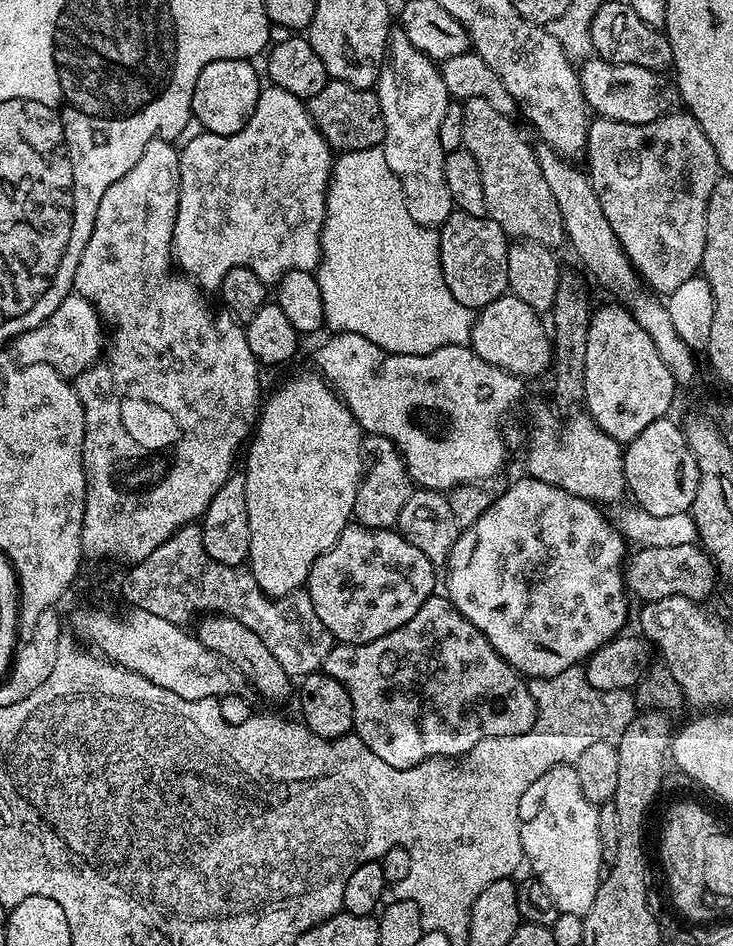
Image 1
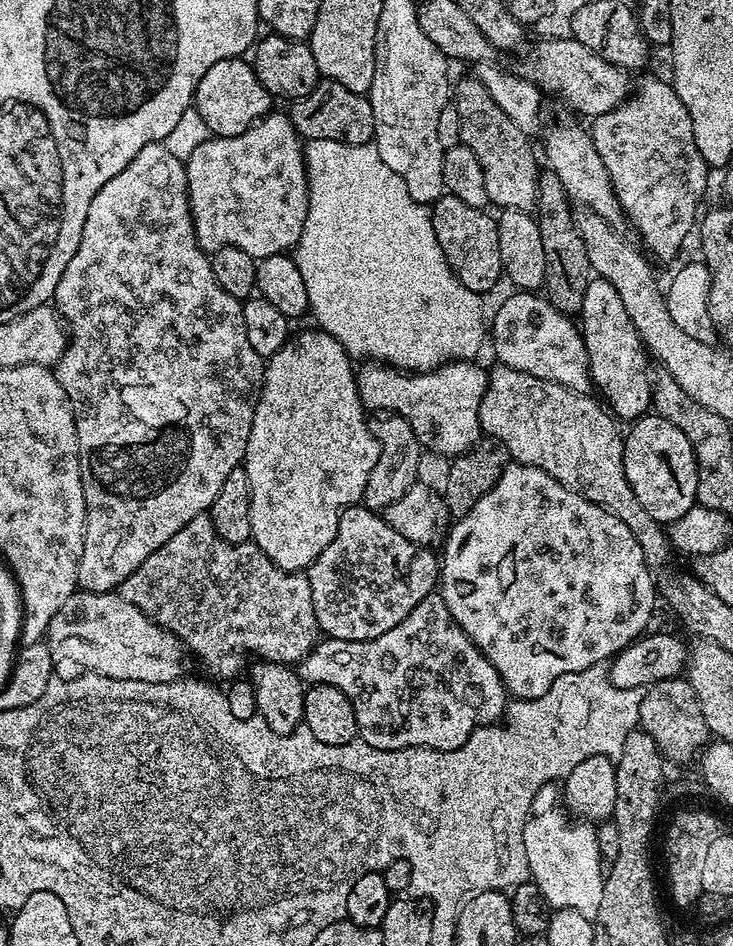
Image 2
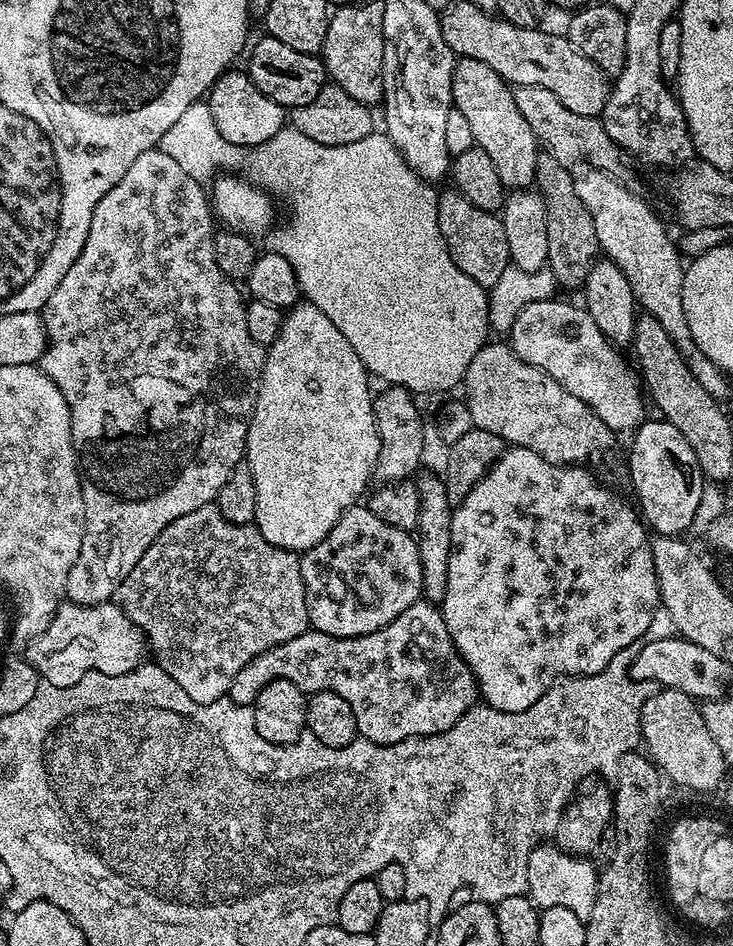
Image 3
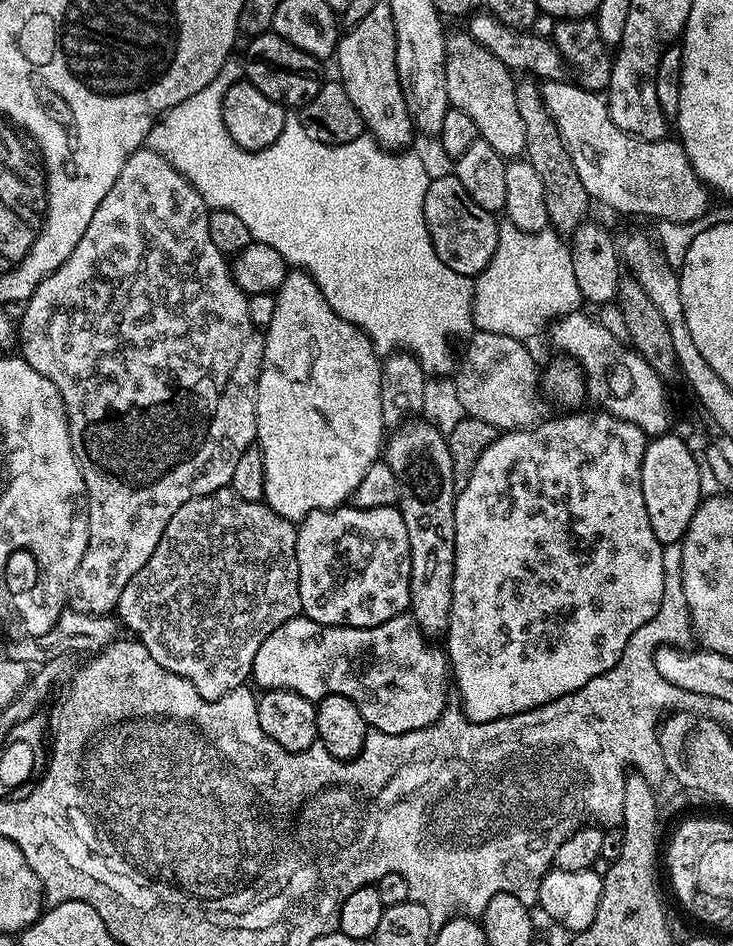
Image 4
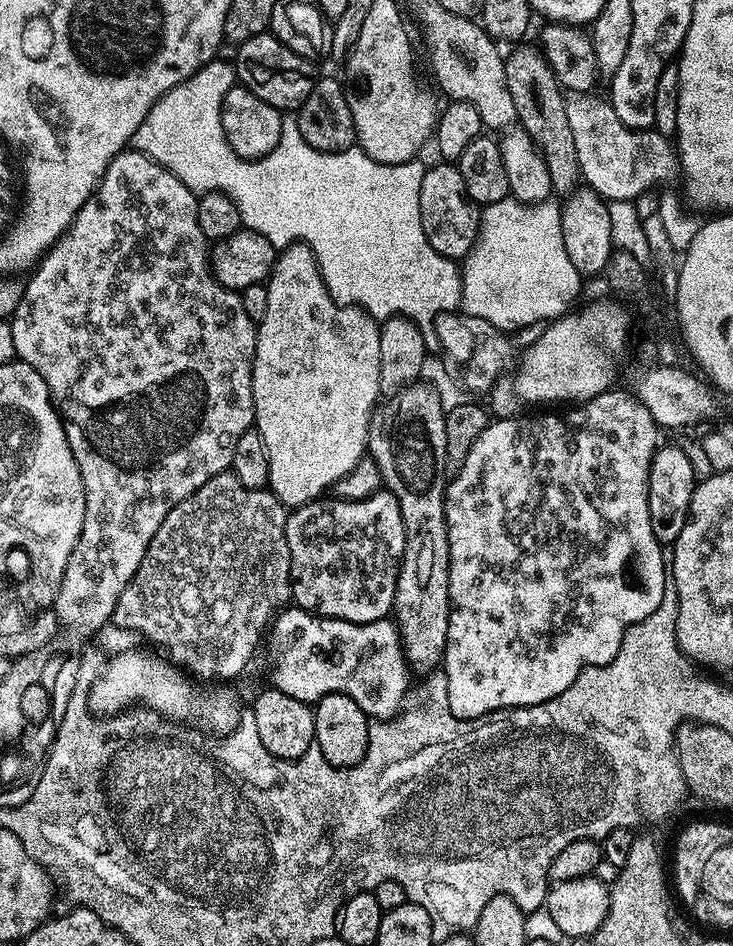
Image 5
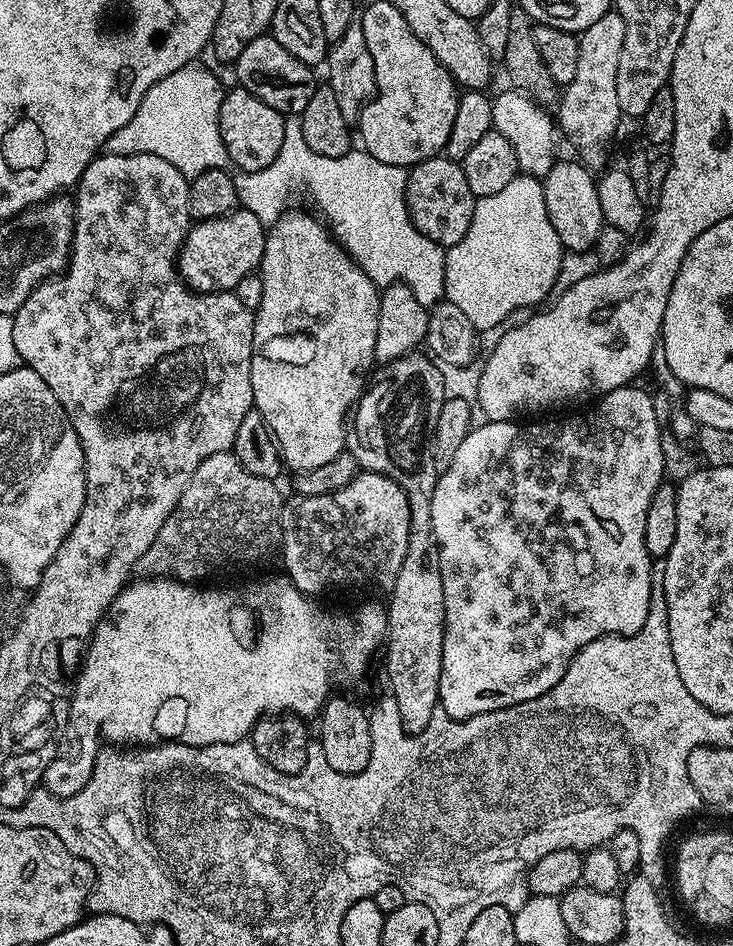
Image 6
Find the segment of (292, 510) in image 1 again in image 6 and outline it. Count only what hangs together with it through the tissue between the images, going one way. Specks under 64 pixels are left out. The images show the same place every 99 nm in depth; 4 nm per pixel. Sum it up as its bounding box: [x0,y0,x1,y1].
[250,210,380,474]

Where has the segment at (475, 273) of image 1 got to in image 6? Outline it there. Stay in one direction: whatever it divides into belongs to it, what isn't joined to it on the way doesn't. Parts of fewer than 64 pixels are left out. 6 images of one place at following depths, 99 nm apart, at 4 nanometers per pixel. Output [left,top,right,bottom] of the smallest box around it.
[404,154,477,248]

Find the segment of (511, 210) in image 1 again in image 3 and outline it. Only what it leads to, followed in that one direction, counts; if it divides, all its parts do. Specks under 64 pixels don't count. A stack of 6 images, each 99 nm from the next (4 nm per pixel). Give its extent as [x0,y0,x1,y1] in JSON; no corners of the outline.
[452,57,538,189]

